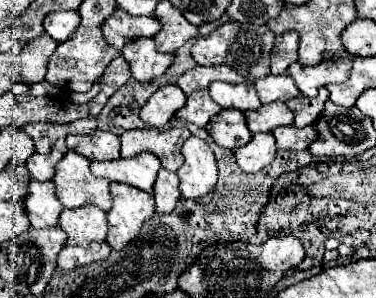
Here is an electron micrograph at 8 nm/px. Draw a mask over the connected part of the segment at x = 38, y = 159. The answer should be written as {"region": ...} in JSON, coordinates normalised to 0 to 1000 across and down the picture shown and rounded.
{"region":[[[154,463],[149,483],[138,490],[138,503],[128,517],[90,517],[85,530],[74,530],[69,544],[69,564],[80,577],[80,591],[101,611],[128,611],[138,604],[138,584],[144,584],[144,557],[149,544],[181,510],[176,497],[176,477],[170,463]]]}

